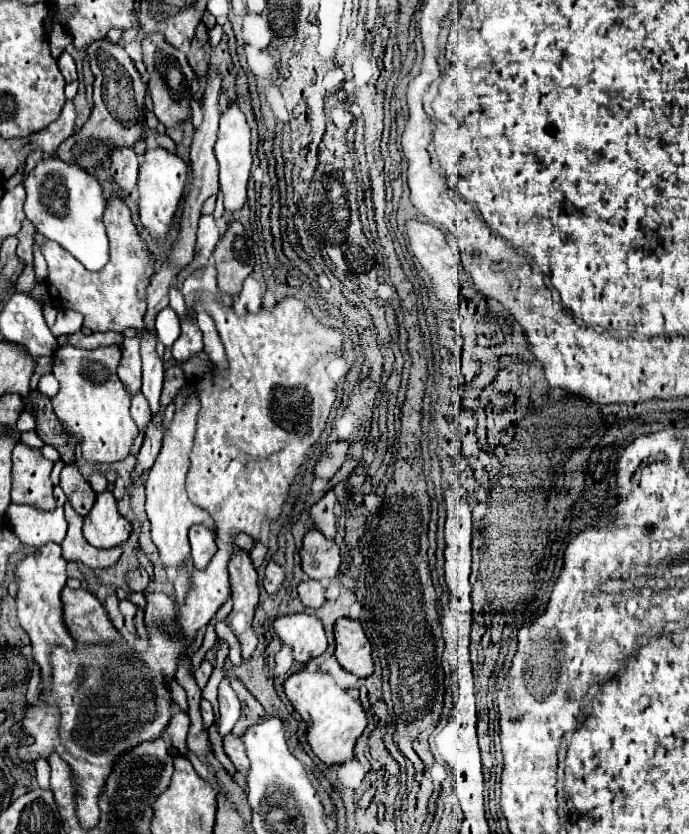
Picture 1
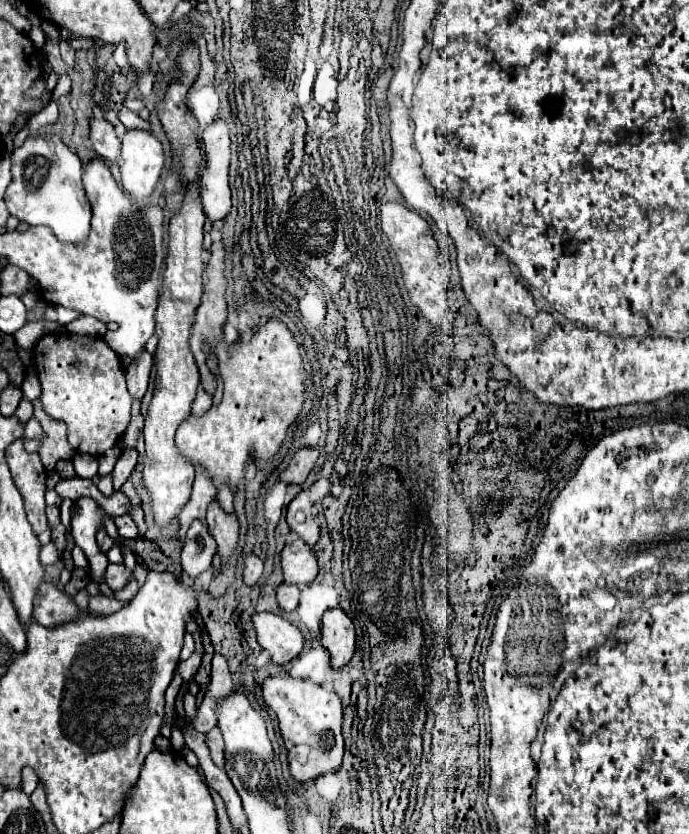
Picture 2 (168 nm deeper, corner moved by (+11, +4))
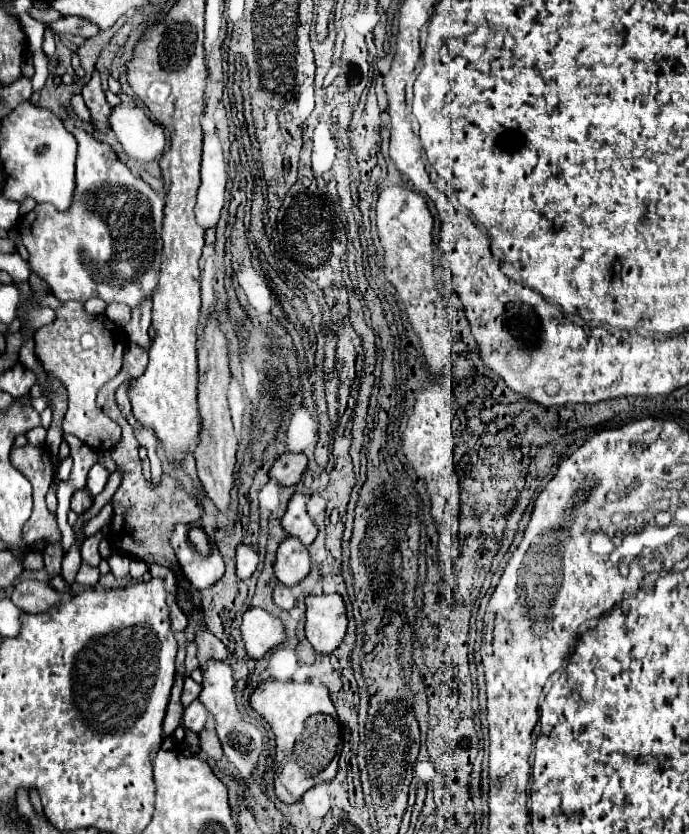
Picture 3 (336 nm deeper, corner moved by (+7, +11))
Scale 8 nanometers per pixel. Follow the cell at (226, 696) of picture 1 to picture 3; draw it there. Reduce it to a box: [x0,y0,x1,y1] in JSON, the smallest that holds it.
[183,701,207,733]

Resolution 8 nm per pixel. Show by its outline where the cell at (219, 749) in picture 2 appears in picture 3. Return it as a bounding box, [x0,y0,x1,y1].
[199,715,223,761]

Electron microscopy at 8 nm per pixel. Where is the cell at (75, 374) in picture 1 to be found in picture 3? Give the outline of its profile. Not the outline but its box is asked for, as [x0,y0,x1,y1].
[35,301,127,451]

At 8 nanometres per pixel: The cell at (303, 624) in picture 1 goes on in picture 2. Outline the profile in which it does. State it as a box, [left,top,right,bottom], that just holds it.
[253,612,303,664]

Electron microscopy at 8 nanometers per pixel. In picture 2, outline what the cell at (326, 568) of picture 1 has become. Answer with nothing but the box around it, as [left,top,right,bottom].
[281,536,319,584]

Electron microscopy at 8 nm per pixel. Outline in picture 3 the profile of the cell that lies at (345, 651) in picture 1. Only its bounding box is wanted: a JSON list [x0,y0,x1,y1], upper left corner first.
[305,595,347,653]

